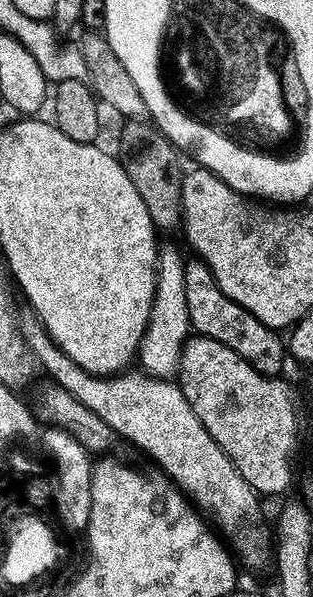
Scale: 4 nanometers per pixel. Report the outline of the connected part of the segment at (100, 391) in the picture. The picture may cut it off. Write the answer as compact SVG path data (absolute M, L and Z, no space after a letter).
M28 314L20 316L21 334L25 336L25 342L38 364L49 374L48 378L67 389L67 393L79 397L91 413L99 413L99 417L103 417L103 421L107 421L113 430L114 436L121 438L122 435L127 442L134 443L151 455L162 467L158 468L179 485L206 516L213 515L212 522L222 532L225 530L229 534L228 542L242 564L265 567L269 563L270 566L271 539L261 528L262 496L247 482L243 473L235 469L231 457L223 453L215 437L207 433L203 421L199 421L195 409L191 409L191 401L187 401L180 386L141 369L126 369L108 377L92 375L58 347L36 314Z

